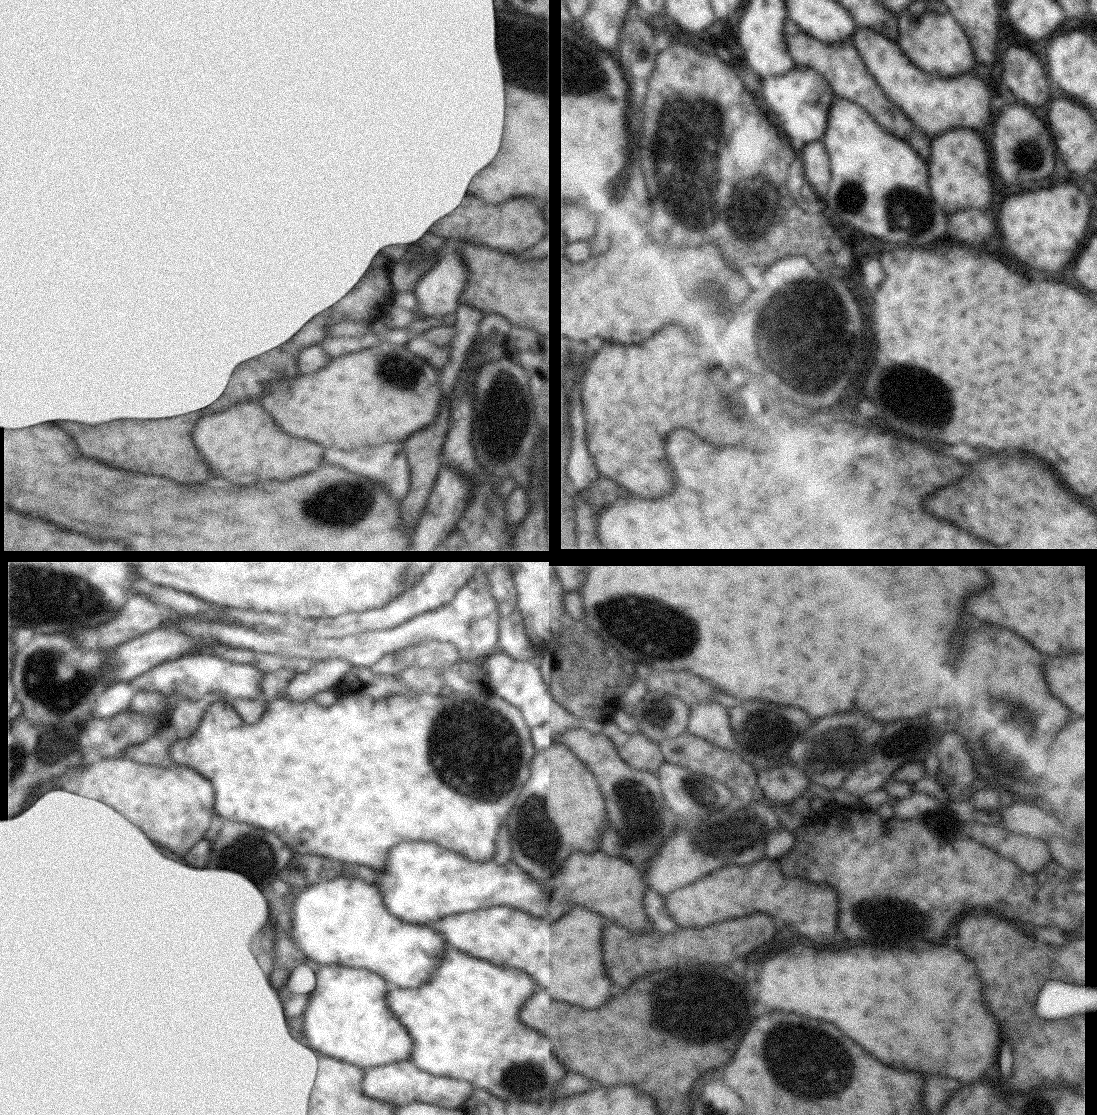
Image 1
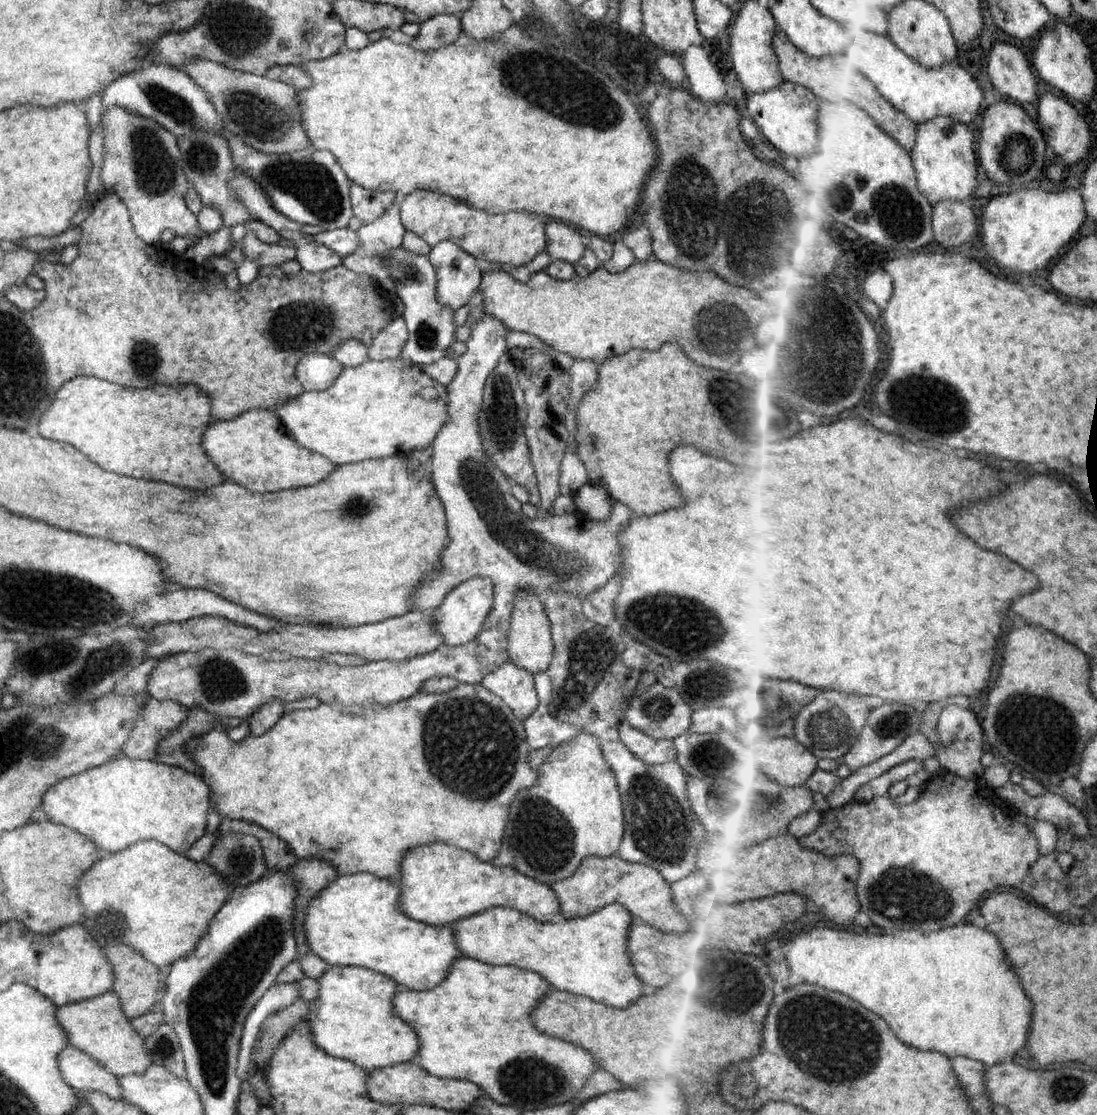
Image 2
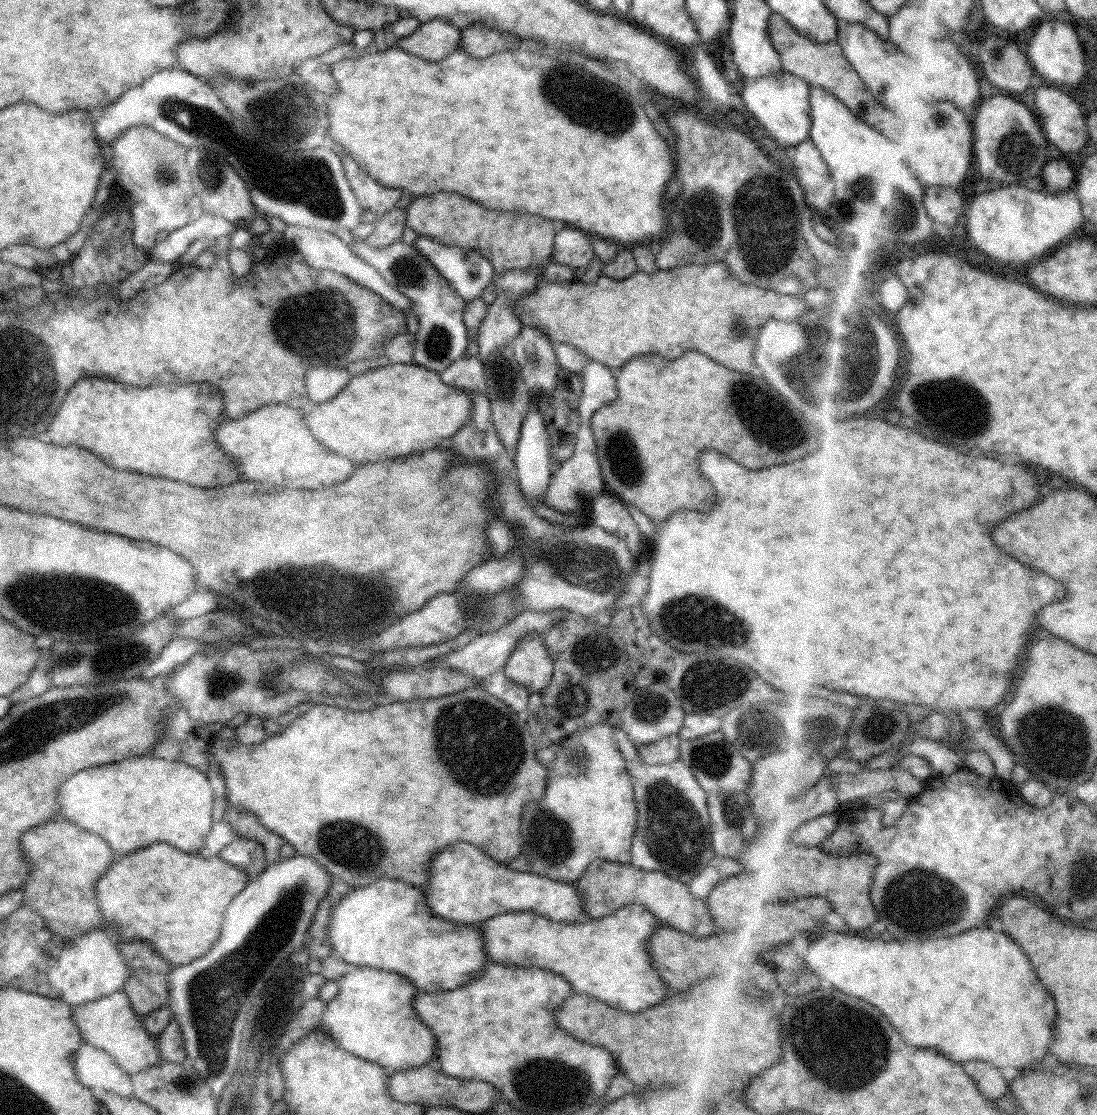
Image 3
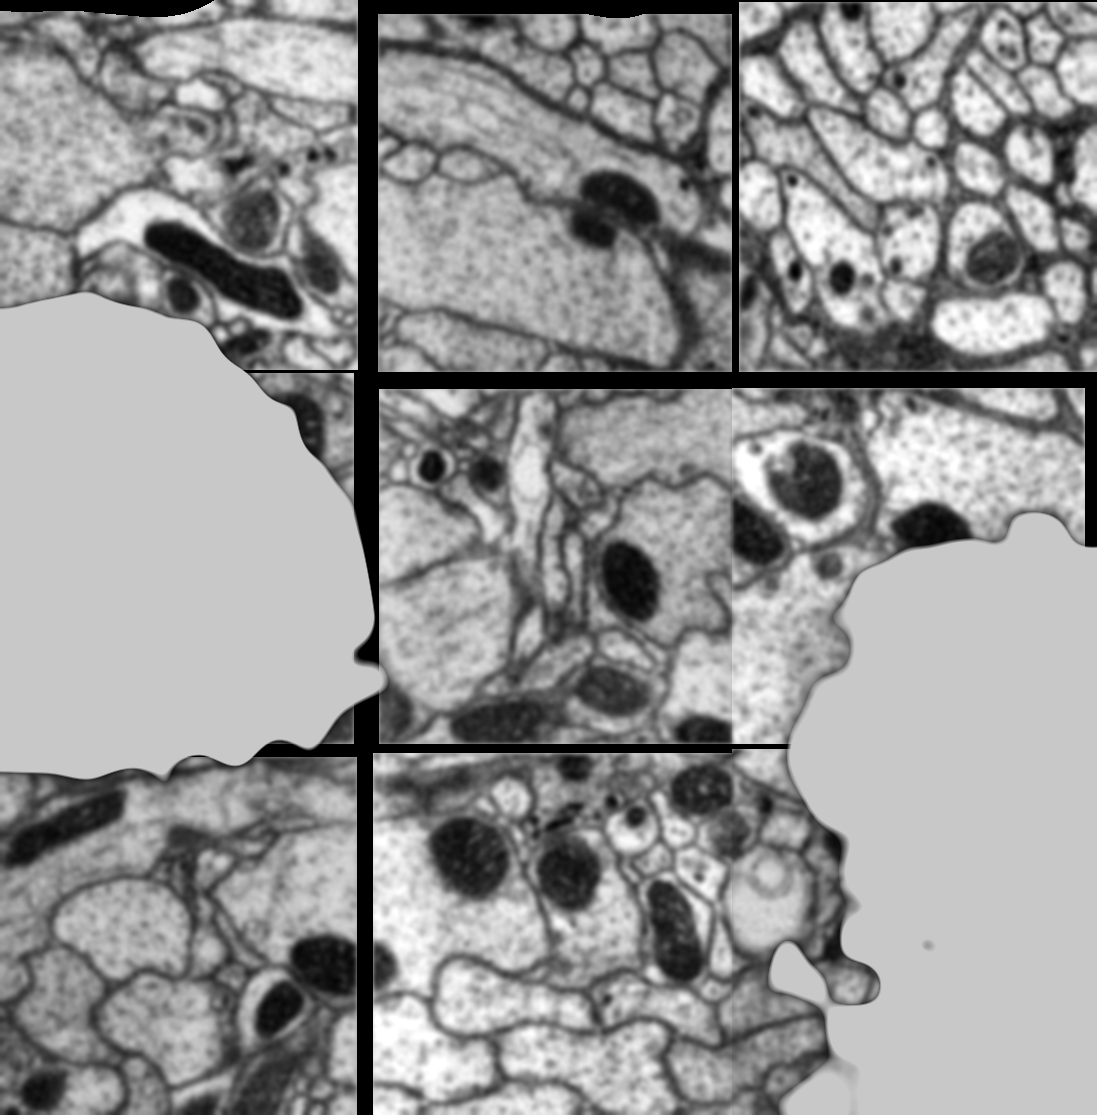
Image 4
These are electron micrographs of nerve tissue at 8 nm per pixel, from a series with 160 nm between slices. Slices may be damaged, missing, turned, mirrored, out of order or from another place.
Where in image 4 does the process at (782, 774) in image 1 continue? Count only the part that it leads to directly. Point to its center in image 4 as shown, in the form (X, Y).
(771, 926)

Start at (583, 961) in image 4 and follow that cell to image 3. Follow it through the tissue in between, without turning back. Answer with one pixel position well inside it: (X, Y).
(590, 813)

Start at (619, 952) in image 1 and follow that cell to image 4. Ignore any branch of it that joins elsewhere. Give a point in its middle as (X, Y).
(704, 1074)

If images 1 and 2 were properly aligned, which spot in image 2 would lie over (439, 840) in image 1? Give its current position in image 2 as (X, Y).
(424, 838)

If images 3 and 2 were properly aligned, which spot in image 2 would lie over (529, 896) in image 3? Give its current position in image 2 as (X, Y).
(529, 897)

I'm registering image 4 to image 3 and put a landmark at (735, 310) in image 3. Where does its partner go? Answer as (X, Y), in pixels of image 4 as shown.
(720, 423)

